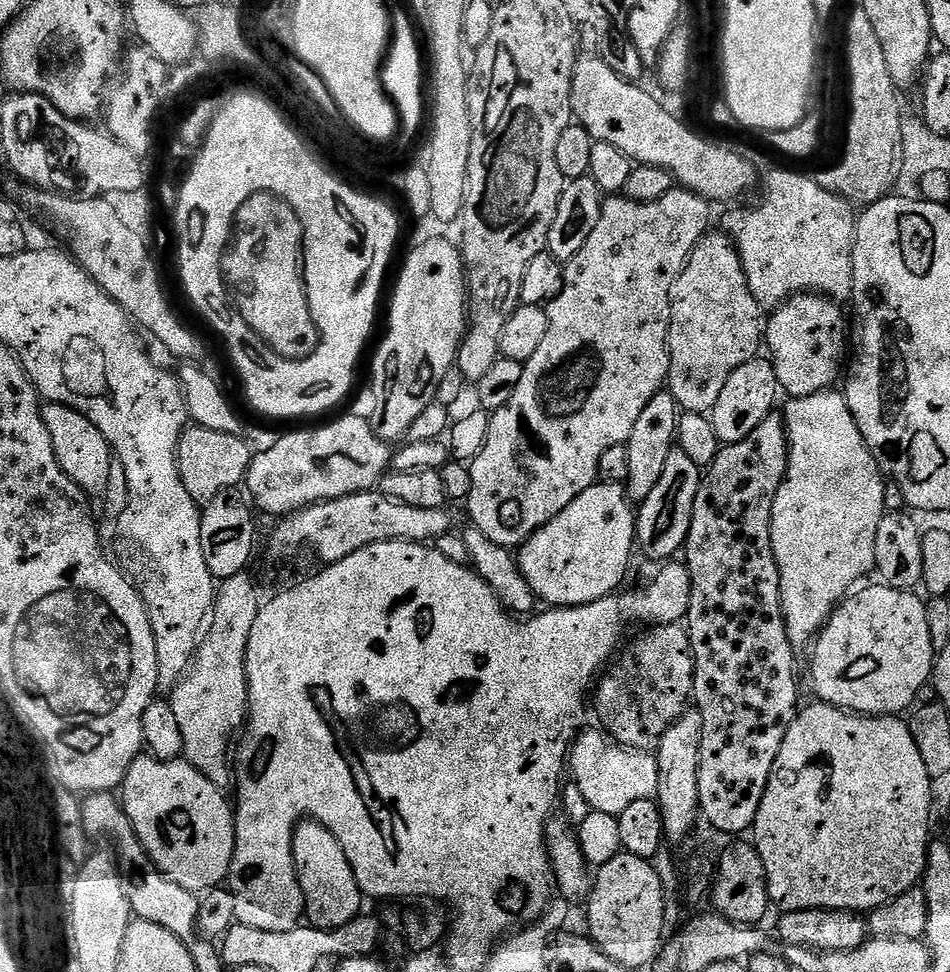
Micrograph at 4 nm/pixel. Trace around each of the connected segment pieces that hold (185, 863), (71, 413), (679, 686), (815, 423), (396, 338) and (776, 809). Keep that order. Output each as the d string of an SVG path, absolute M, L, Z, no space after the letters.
M141 754L126 770L122 785L124 812L130 818L132 829L148 852L152 863L169 880L178 882L186 890L203 894L207 888L216 890L228 879L228 871L236 853L236 818L233 805L214 782L210 782L187 760L160 760L151 754Z
M45 403L40 413L46 422L46 430L50 430L50 442L54 442L58 466L62 466L62 470L87 496L90 498L103 496L109 481L114 453L106 442L102 430L98 430L98 426L90 422L90 418L65 404Z
M657 624L641 632L628 649L619 653L620 661L618 656L599 677L594 700L596 696L596 712L604 719L603 727L613 740L627 748L656 750L666 730L689 707L696 663L688 633L680 624Z
M843 391L815 392L787 402L782 415L788 431L788 473L774 498L772 549L778 566L784 625L793 649L801 650L819 637L840 601L861 583L859 580L867 572L873 571L874 538L878 538L878 526L886 514L886 477L866 446Z
M428 240L408 256L396 293L392 296L392 313L388 316L388 333L372 360L372 400L376 405L370 413L372 430L387 442L403 441L418 416L436 399L442 377L454 367L460 344L464 340L468 318L468 281L464 258L459 247L448 240Z
M812 702L809 708L801 707L796 713L794 722L790 722L790 730L786 730L782 750L778 750L778 758L774 762L764 797L758 806L756 820L750 829L751 843L755 844L762 858L762 866L766 866L769 901L775 907L777 904L781 913L836 908L840 912L867 914L872 909L880 908L886 902L917 887L921 883L924 867L928 861L930 843L928 827L932 824L932 787L934 781L926 770L926 765L922 763L922 753L914 742L914 734L910 734L907 723L900 716L861 716L823 702Z

